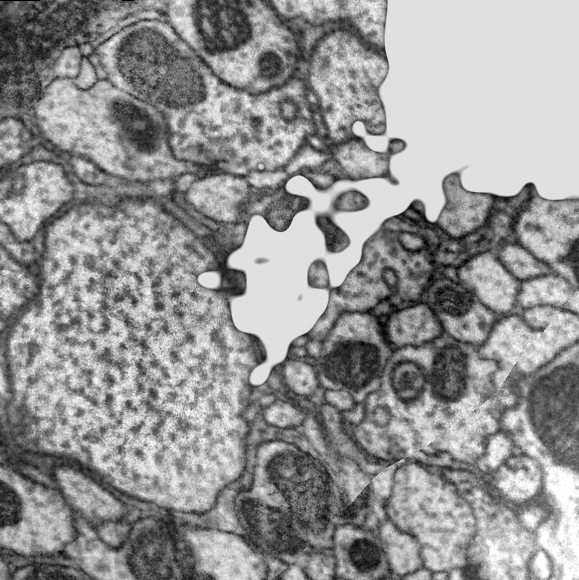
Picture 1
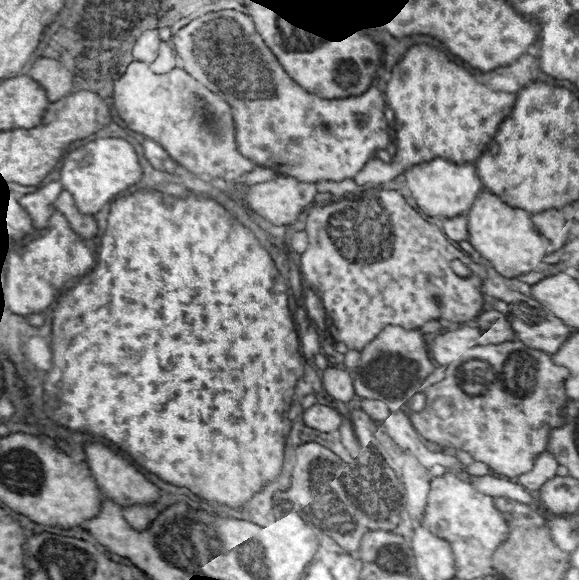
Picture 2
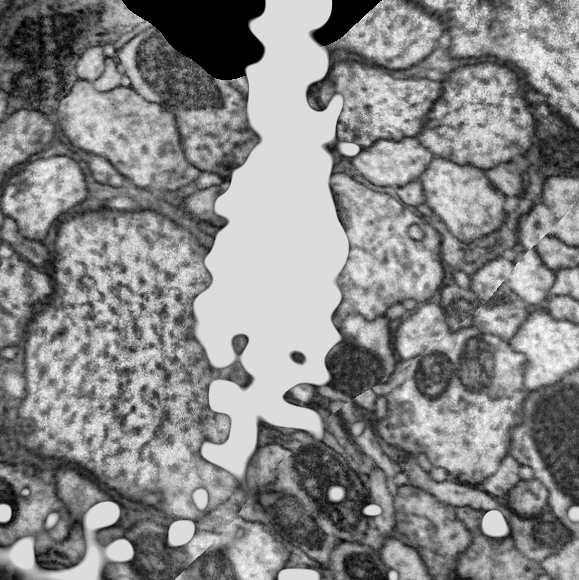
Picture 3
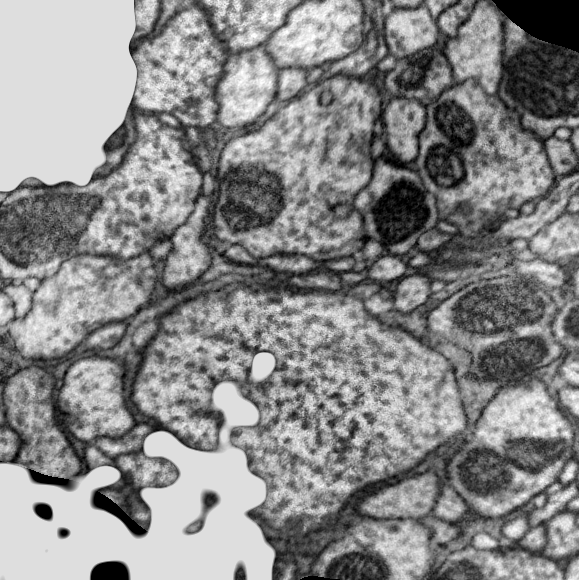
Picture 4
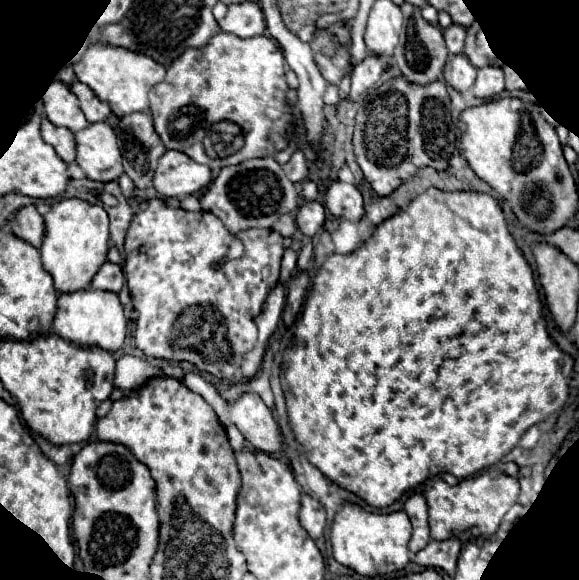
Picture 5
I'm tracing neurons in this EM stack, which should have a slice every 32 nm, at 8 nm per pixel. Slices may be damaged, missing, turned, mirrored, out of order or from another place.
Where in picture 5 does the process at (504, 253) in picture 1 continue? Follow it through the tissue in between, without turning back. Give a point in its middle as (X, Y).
(62, 139)

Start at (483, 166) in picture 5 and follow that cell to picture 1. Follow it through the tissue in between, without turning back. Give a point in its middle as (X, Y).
(179, 573)

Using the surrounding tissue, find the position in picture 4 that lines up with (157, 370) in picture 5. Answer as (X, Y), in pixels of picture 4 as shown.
(208, 165)

